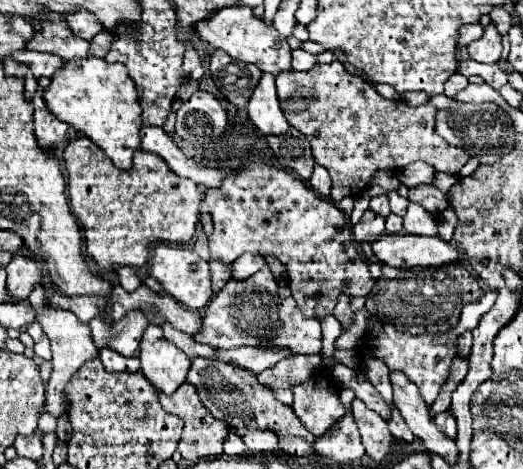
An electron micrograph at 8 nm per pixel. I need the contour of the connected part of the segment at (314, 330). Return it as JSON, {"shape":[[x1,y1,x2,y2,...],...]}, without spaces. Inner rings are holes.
{"shape":[[287,297,279,305,279,323,281,329,261,345,267,349,287,347,291,353,321,353,321,325,313,317,305,317,295,305,293,297]]}

